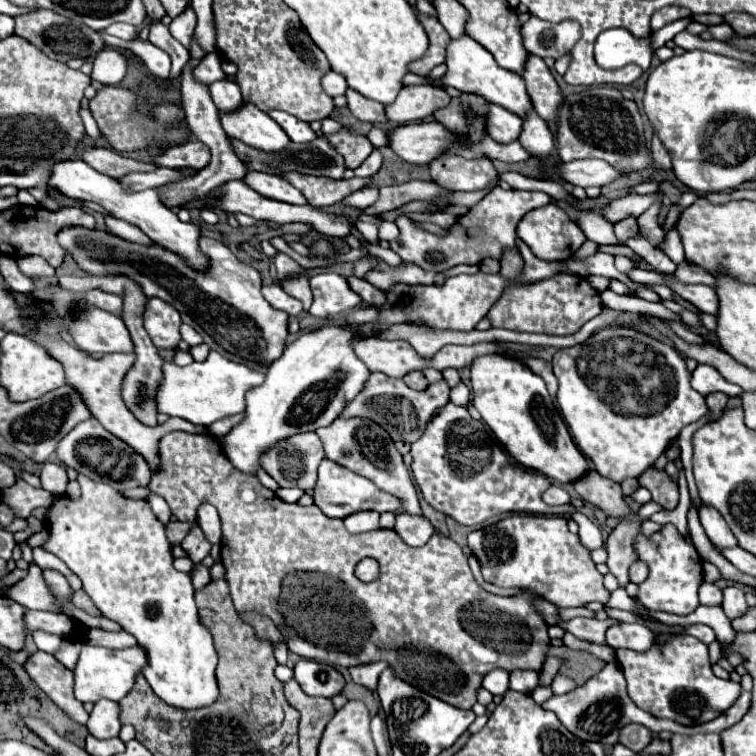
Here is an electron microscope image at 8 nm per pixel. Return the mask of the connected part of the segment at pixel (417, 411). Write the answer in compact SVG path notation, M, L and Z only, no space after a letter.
M375 372L375 374L371 374L371 380L367 382L367 388L363 388L363 392L351 404L347 404L347 408L343 410L343 416L345 418L367 416L367 418L375 420L379 426L383 426L395 442L397 440L415 442L423 434L431 416L439 408L443 408L447 402L449 402L449 386L447 386L445 380L441 380L437 384L431 384L423 392L417 392L417 390L407 388L403 380L393 380L389 376L383 376L383 374Z

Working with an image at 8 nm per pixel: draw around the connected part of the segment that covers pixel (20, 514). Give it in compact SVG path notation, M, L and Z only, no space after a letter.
M19 478L11 488L1 490L1 500L13 508L17 518L29 518L31 510L49 506L53 502L53 496L43 488L33 488Z

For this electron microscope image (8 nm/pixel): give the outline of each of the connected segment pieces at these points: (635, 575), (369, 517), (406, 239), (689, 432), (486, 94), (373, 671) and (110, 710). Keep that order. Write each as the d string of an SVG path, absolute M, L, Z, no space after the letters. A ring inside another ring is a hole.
M637 560L629 569L630 581L635 584L640 584L647 578L648 573L649 569L647 568L647 565L644 562L641 562L641 560Z
M364 511L355 514L355 516L347 516L343 522L349 532L359 534L359 532L373 532L373 530L379 529L379 518L378 512Z
M493 188L479 204L475 204L469 214L461 216L457 224L449 228L449 234L445 238L429 234L415 226L409 218L399 216L395 224L399 226L397 240L389 242L389 248L401 256L407 264L417 264L431 272L445 272L459 264L481 264L485 258L501 258L501 252L505 248L515 246L515 226L519 220L533 208L545 206L551 202L551 196L545 192L525 192L525 190L503 190ZM475 220L487 220L487 226L477 224Z
M709 412L703 416L697 422L691 423L683 430L681 430L678 436L678 443L680 447L680 455L681 455L681 462L684 467L688 489L690 493L690 497L692 499L693 504L697 510L701 504L701 499L699 498L698 490L696 487L694 475L693 475L693 467L692 467L692 456L693 456L693 446L692 446L692 436L699 428L704 426L709 422Z
M463 34L447 44L447 72L443 82L447 86L453 86L461 92L471 92L477 96L487 98L493 104L499 104L503 108L509 108L511 112L523 116L523 112L531 110L531 100L523 88L523 78L511 70L501 68L491 52L487 52L479 42L475 42L471 36Z
M375 662L375 664L369 664L365 668L351 668L349 674L351 678L357 682L357 684L363 684L365 688L369 688L371 692L375 692L377 688L377 682L379 682L379 676L381 672L387 668L387 664L383 662Z
M99 700L89 714L87 730L95 738L115 738L119 736L119 704L111 700Z

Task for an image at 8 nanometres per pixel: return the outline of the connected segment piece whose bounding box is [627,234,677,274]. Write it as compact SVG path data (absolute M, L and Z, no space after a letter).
M641 234L629 238L629 240L627 240L627 246L629 246L635 254L639 254L643 260L647 260L653 268L663 270L665 274L673 274L673 272L677 270L677 264L675 264L669 256L665 256L655 244L651 244L647 238L643 238Z

